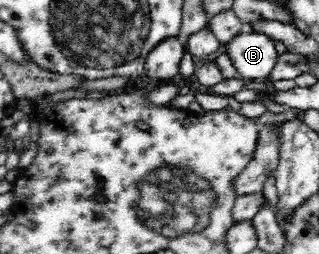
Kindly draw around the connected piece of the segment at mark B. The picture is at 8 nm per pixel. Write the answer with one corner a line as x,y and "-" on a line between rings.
251,28
236,34
224,45
225,54
242,79
267,77
277,61
276,42

